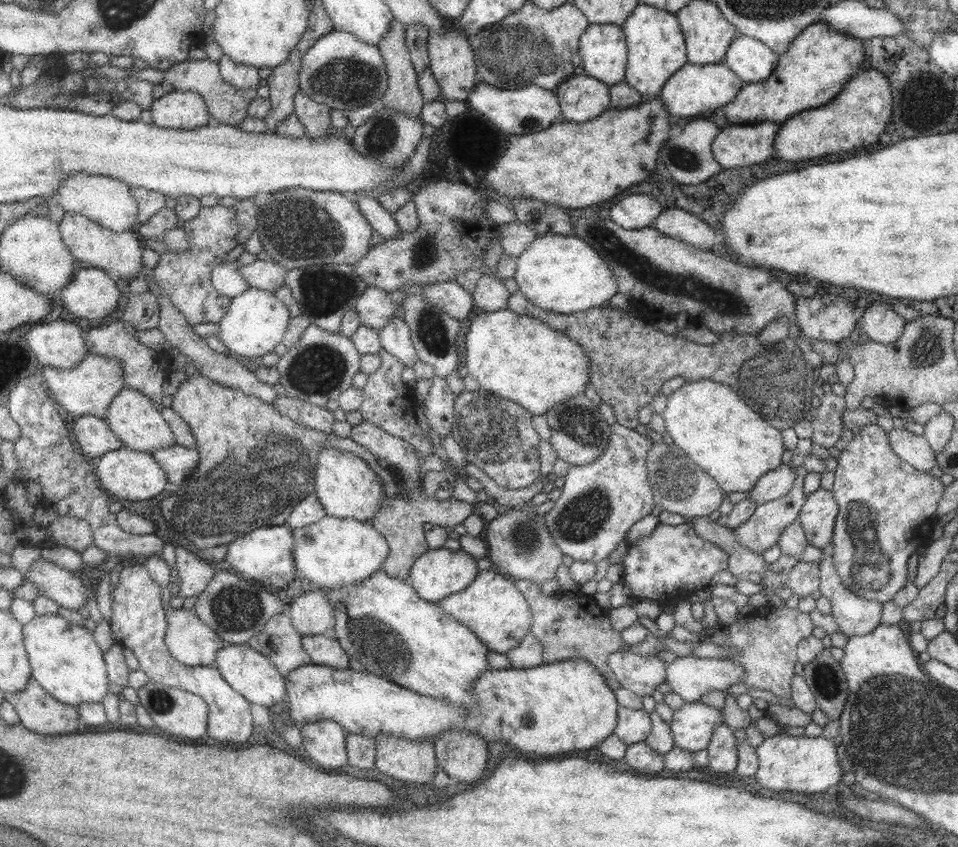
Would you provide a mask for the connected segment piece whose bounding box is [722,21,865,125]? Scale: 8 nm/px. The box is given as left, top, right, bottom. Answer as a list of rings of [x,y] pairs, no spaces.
[[[823,21],[805,26],[780,54],[771,76],[761,82],[744,83],[735,98],[722,107],[726,125],[760,122],[781,124],[790,116],[829,102],[860,69],[864,59],[860,38],[833,30]]]

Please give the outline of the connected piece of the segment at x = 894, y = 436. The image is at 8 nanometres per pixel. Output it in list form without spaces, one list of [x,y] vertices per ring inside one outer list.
[[[893,428],[887,433],[887,438],[893,452],[913,468],[929,473],[931,467],[935,466],[936,454],[921,435]]]

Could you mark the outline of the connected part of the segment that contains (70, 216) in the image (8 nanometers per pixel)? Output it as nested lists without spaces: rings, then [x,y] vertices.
[[[65,213],[60,222],[60,231],[65,244],[69,246],[73,256],[86,264],[87,267],[105,270],[113,279],[127,280],[132,282],[141,275],[144,267],[144,242],[136,230],[127,232],[115,232],[110,228],[103,227],[101,223],[95,222],[85,214]]]

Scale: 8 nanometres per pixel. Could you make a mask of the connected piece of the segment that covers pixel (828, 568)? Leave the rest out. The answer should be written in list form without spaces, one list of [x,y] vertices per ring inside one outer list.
[[[829,543],[827,547],[821,549],[822,555],[818,562],[820,581],[817,590],[819,590],[821,596],[829,599],[831,603],[831,615],[838,626],[837,630],[848,637],[871,632],[880,623],[882,604],[874,600],[861,598],[842,585],[833,564],[831,548],[832,543]]]

